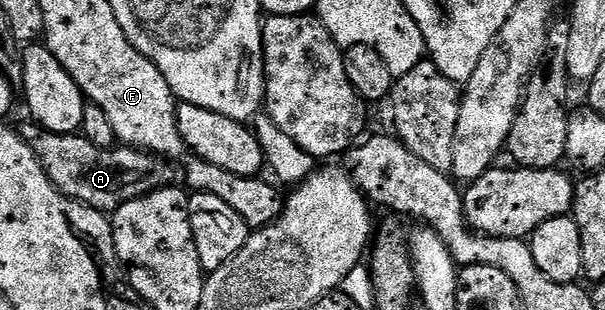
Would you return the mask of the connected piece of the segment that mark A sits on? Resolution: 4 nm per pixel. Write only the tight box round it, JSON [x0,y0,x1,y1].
[20,122,175,213]

